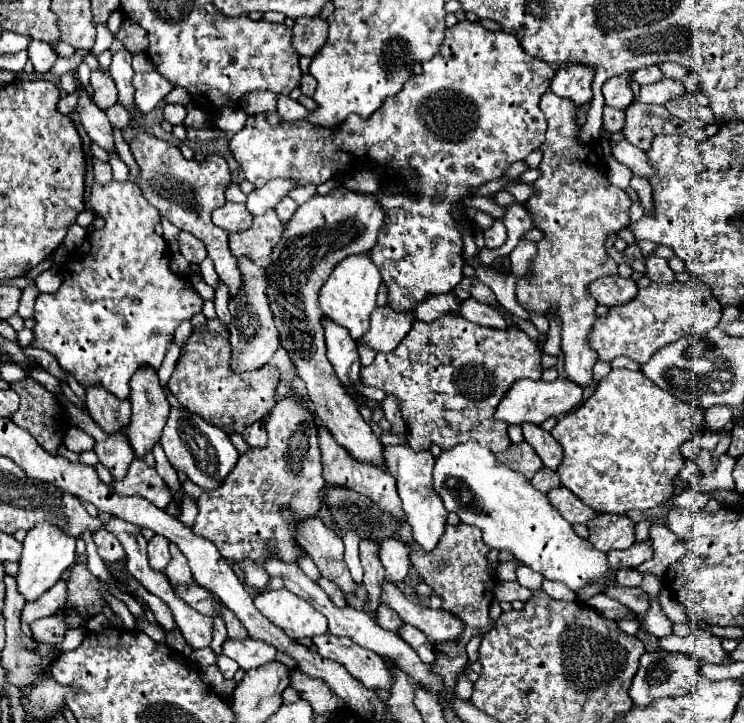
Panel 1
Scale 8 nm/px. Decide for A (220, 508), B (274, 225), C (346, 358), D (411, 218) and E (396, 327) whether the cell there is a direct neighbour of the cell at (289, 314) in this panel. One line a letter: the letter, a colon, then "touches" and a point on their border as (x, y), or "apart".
A: touches (311, 408)
B: touches (278, 239)
C: touches (330, 361)
D: touches (382, 222)
E: apart

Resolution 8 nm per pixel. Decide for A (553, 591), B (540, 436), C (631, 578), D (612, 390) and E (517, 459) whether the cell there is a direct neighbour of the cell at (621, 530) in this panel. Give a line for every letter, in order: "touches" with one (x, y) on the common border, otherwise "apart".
A: apart
B: apart
C: apart
D: touches (612, 513)
E: apart

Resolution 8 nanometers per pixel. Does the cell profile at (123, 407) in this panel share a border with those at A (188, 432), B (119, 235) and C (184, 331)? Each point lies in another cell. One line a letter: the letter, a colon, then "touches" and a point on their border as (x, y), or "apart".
A: apart
B: touches (107, 391)
C: apart

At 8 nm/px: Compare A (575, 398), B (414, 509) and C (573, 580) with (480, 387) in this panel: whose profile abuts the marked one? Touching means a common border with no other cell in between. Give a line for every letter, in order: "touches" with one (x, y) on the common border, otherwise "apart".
A: touches (505, 394)
B: touches (416, 450)
C: touches (471, 440)

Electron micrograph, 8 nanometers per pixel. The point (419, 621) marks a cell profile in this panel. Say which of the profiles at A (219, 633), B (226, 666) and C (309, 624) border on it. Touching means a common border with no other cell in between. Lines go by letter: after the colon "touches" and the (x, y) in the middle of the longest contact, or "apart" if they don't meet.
A: apart
B: apart
C: apart

